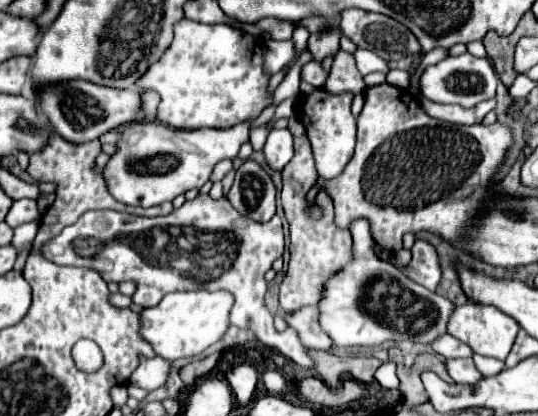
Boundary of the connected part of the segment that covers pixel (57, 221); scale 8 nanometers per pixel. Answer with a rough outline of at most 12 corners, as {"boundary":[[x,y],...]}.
{"boundary":[[51,133],[27,172],[57,185],[35,249],[91,209],[157,217],[171,203],[129,207],[91,171],[97,139],[77,145]]}

